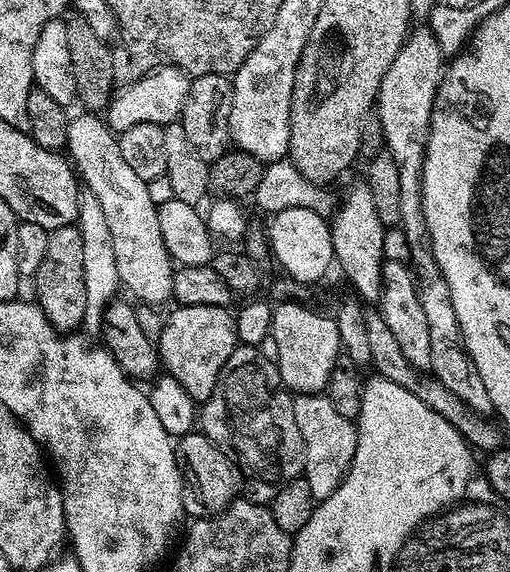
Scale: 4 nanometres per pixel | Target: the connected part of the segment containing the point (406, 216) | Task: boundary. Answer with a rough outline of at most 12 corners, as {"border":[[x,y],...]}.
{"border":[[411,28],[378,88],[400,173],[400,228],[428,318],[429,372],[494,413],[462,346],[422,210],[422,164],[444,56]]}

